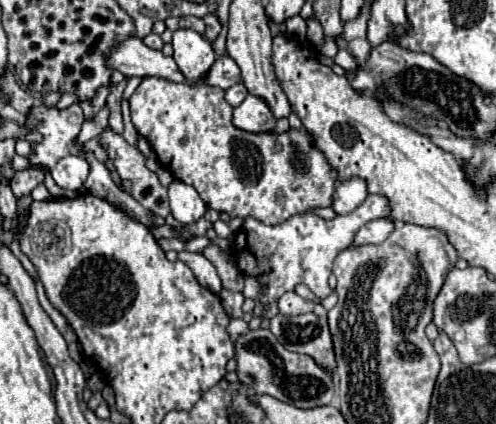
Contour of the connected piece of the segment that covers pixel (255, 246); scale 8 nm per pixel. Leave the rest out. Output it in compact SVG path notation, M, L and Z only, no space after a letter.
M368 195L366 201L348 215L338 215L330 221L314 215L300 213L292 215L278 225L264 225L254 217L244 219L236 239L234 239L234 255L238 257L238 269L244 275L256 277L264 287L264 299L268 303L278 301L286 291L292 291L294 285L304 283L316 297L326 299L332 289L328 287L328 277L332 273L332 263L336 255L350 245L354 233L372 219L386 217L390 211L386 197Z

